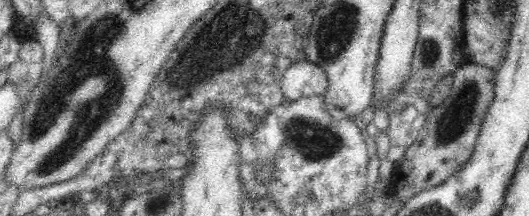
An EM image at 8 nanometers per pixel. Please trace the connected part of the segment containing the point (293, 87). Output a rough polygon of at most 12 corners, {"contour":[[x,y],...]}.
{"contour":[[301,58],[287,68],[286,101],[323,95],[325,72]]}

